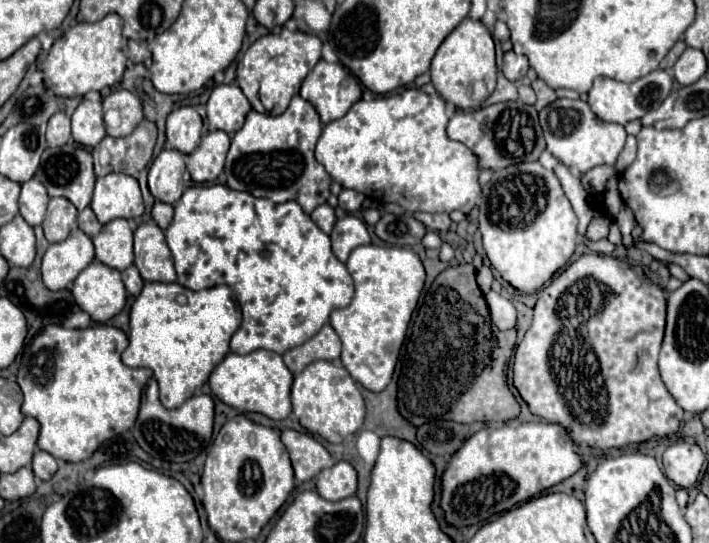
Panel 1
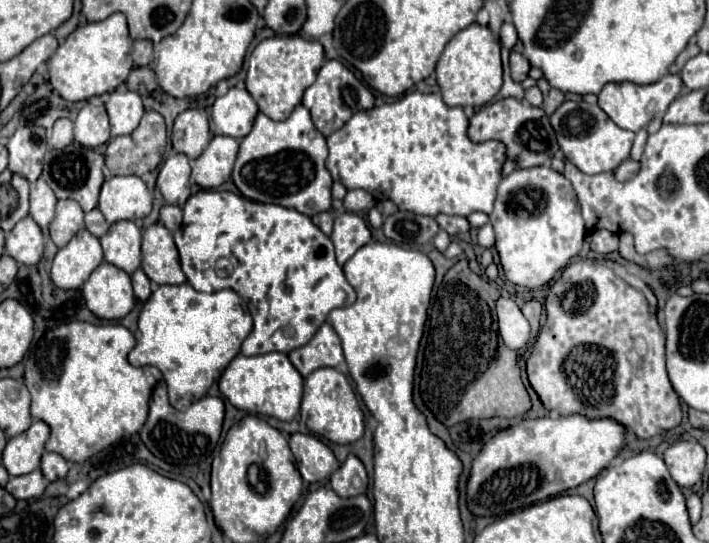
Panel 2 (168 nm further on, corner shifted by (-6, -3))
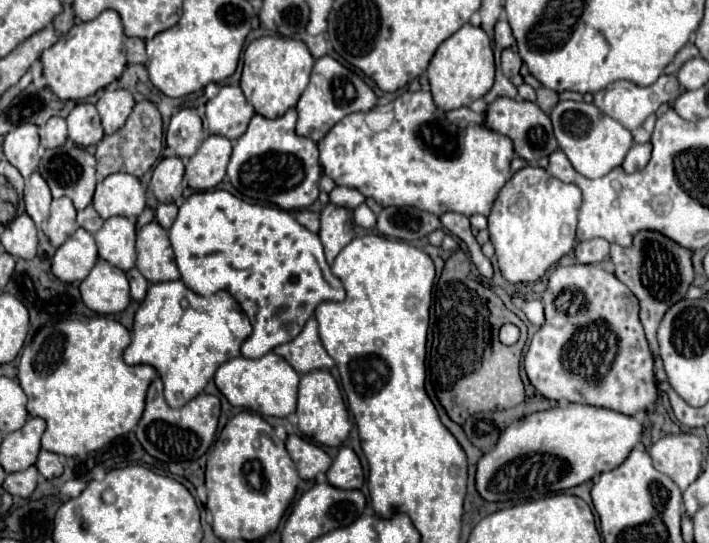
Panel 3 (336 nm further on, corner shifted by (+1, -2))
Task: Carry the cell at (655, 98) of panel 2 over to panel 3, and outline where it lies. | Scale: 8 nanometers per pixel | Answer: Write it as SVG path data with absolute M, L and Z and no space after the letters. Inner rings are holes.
M662 74L652 86L638 86L638 84L632 84L628 80L618 80L618 82L606 86L604 90L594 94L594 106L600 112L608 114L610 118L616 118L626 130L636 130L650 114L654 114L660 108L660 104L674 102L678 96L680 96L678 78Z

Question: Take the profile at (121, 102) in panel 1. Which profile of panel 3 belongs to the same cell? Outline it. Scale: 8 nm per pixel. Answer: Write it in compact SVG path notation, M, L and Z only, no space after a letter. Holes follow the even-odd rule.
M106 90L98 102L96 102L96 108L98 108L98 114L102 118L102 126L104 126L104 134L114 134L116 130L120 130L132 108L134 108L134 98L128 90Z

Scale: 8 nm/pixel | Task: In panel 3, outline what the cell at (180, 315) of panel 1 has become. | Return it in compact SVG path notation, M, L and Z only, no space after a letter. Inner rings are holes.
M182 280L150 284L134 316L134 330L130 345L124 350L124 362L154 366L164 382L168 406L180 408L206 388L220 364L240 356L240 344L250 332L248 316L226 290L200 296Z

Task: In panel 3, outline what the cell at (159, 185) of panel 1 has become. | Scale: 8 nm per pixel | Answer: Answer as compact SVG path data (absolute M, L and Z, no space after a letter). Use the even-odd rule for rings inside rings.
M170 156L162 158L160 164L152 172L150 188L154 196L160 202L176 202L182 198L182 176L184 176L184 164L180 158Z

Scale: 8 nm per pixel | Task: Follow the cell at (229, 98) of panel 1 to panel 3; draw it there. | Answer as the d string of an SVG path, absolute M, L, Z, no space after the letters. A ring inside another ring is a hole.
M222 86L218 96L206 104L210 134L220 134L230 140L236 140L246 132L252 116L254 108L238 86Z

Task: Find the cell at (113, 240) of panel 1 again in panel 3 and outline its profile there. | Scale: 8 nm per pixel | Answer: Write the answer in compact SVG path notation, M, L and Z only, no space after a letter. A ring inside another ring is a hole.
M112 216L94 234L98 256L120 270L134 268L136 262L136 228L124 216Z

